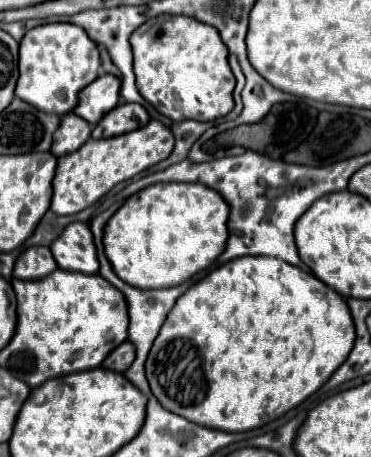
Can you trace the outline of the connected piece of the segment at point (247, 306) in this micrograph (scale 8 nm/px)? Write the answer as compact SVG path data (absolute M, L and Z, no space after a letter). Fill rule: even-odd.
M239 257L189 287L167 315L145 361L157 401L201 427L249 431L261 427L313 395L353 349L355 327L345 299L311 273L281 259Z

